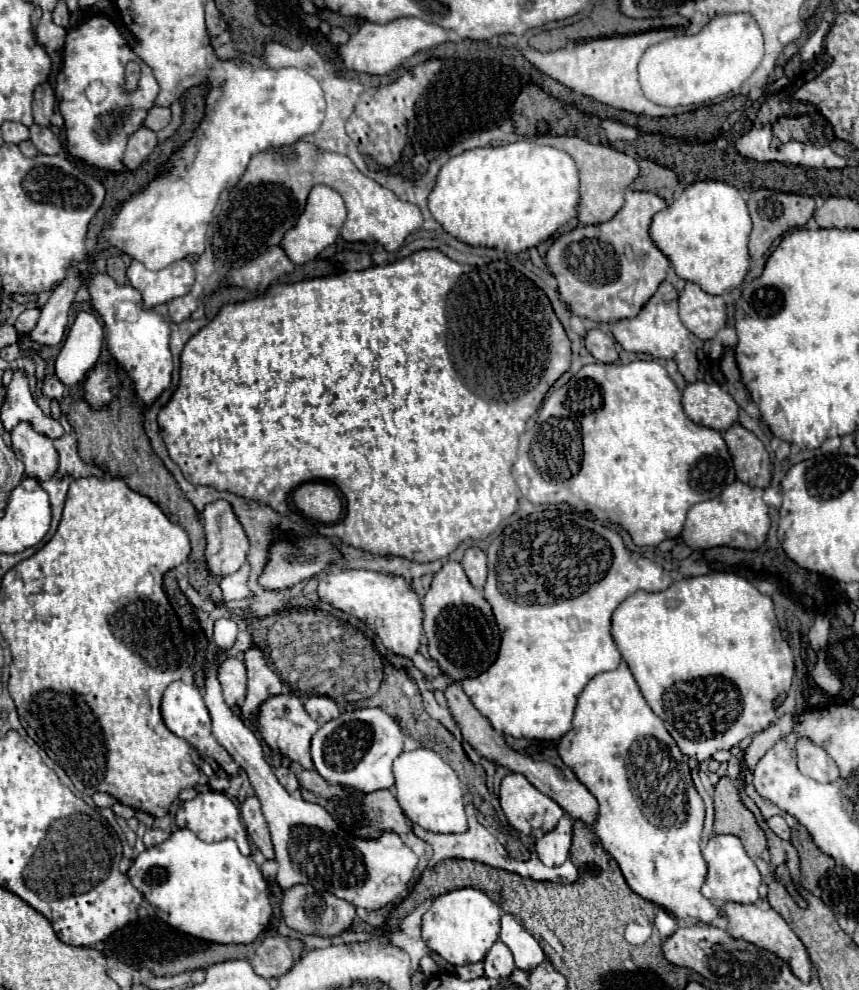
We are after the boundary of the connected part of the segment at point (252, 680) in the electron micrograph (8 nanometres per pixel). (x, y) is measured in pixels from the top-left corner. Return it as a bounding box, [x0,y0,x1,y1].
[240,646,284,722]

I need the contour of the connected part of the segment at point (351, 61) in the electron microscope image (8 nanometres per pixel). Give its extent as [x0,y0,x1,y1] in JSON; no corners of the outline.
[340,16,448,76]

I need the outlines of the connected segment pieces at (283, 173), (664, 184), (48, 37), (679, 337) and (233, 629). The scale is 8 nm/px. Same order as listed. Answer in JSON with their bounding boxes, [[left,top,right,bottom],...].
[[170,140,422,322],[630,160,678,202],[36,12,66,52],[612,282,700,382],[214,618,238,648]]

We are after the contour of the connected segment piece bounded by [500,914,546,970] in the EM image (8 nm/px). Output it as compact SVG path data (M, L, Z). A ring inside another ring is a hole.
M502 914L500 940L512 950L514 962L522 970L532 970L532 966L538 966L546 958L536 938L528 934L512 914Z

